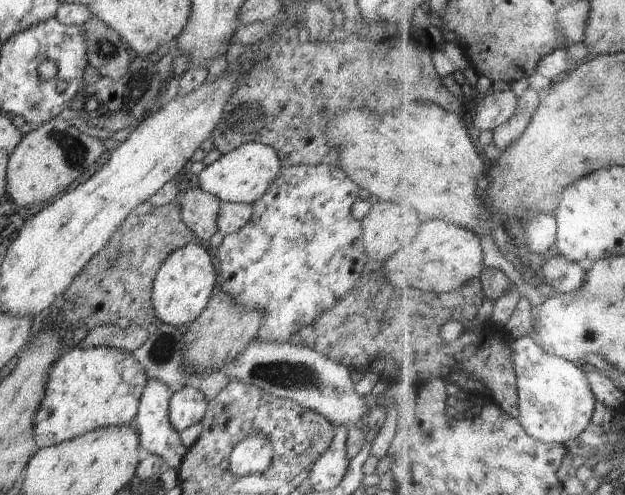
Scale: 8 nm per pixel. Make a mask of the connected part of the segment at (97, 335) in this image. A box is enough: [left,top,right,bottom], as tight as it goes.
[78,324,149,353]

